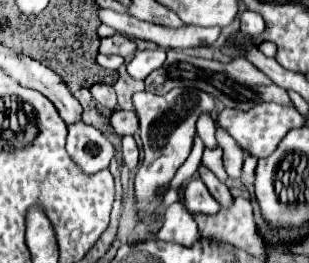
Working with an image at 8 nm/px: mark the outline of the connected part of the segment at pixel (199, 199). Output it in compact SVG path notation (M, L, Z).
M197 178L185 186L185 206L191 214L217 214L217 208L221 208L207 186Z

